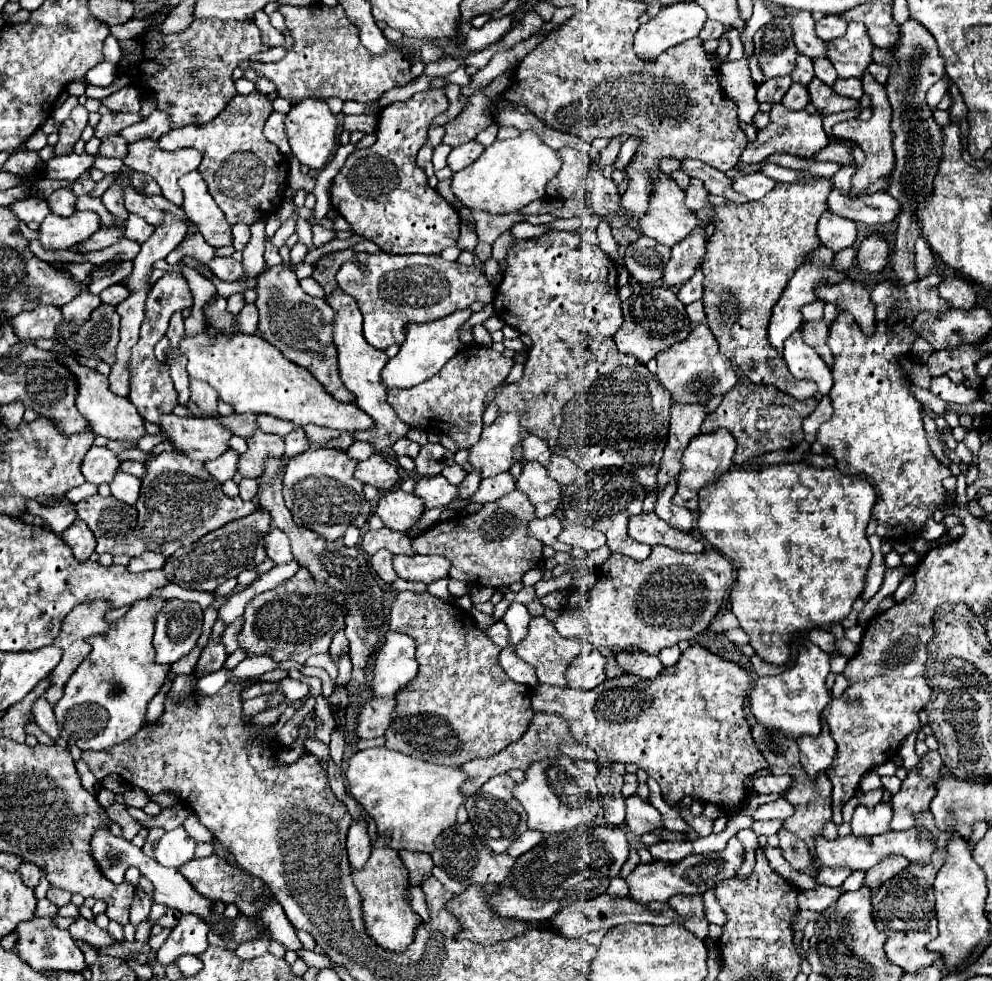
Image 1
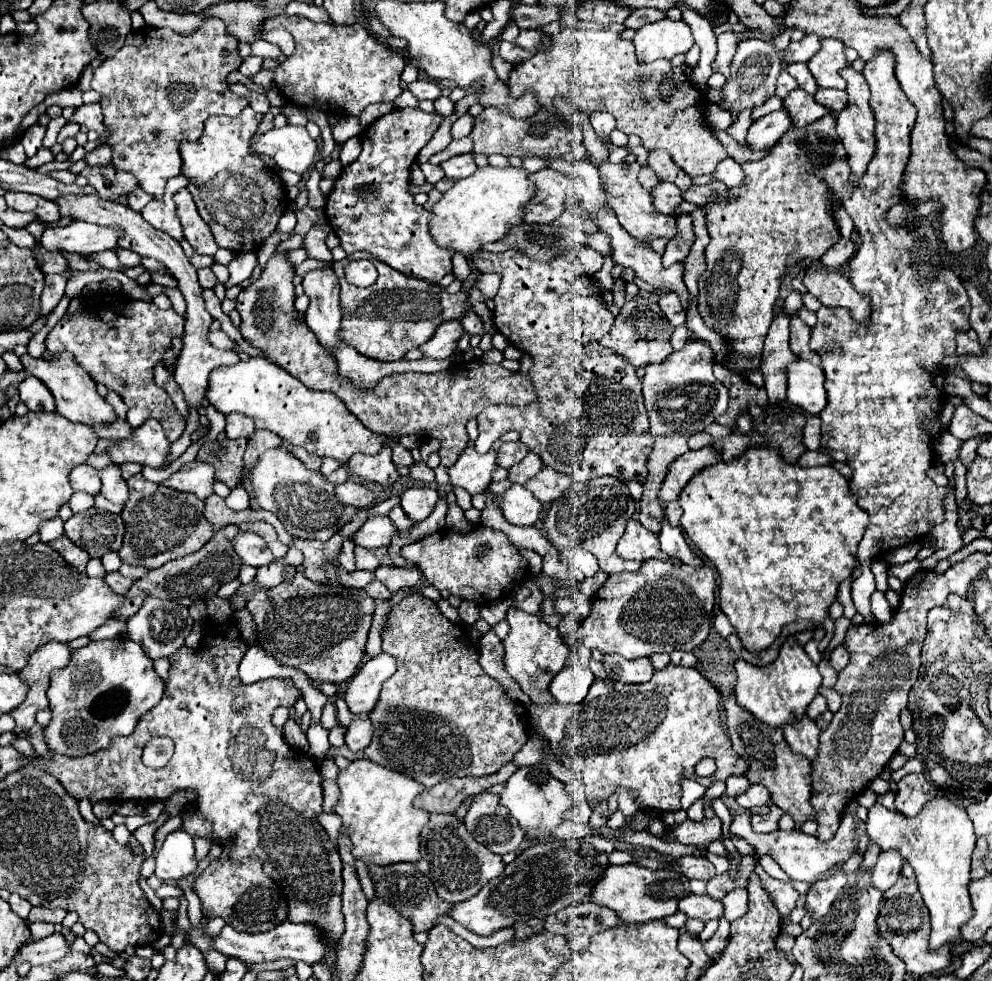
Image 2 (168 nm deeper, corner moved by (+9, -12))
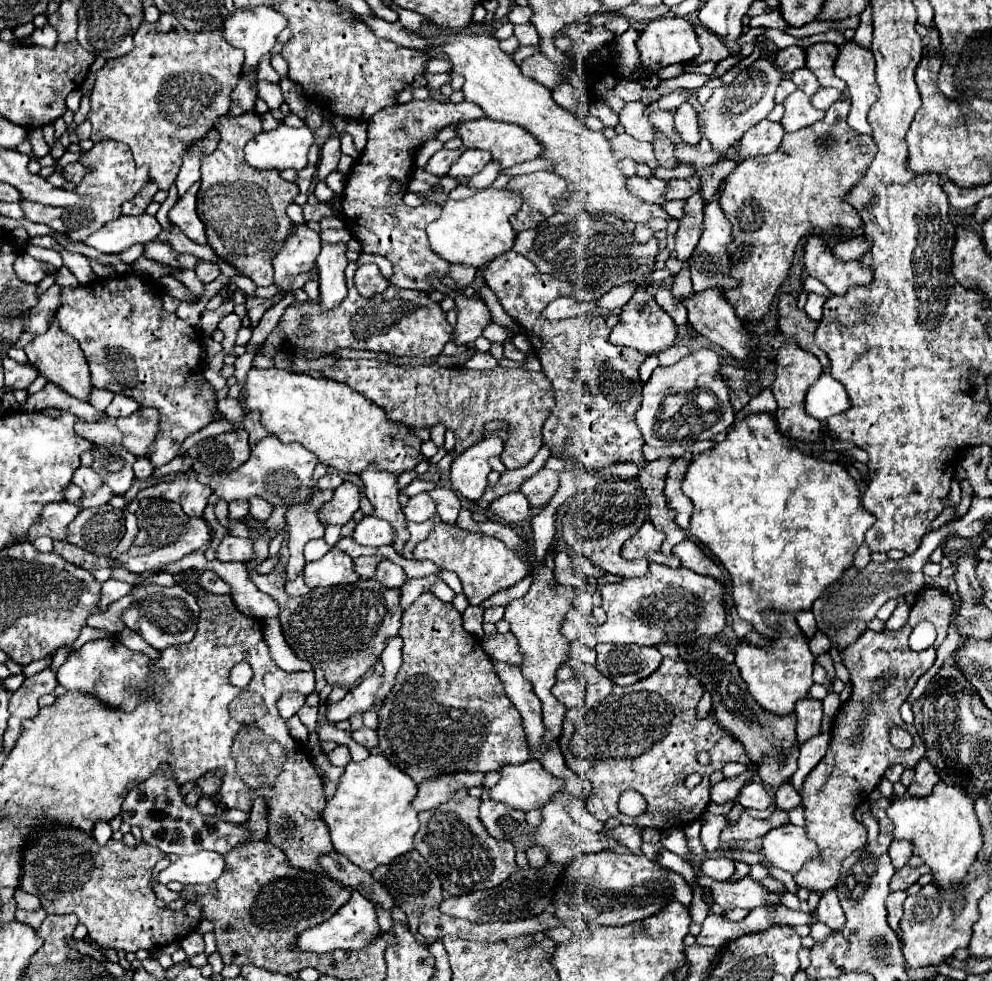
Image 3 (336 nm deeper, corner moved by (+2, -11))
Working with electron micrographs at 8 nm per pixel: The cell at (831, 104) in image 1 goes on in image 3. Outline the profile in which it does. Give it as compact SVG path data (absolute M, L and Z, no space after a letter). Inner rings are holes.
M794 91L786 101L784 101L784 117L782 117L782 127L786 131L798 131L804 129L816 121L820 121L824 111L818 111L810 105L810 99L802 95L802 91Z

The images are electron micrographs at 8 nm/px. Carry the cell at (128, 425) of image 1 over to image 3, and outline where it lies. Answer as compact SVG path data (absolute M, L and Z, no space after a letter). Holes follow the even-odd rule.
M56 317L50 319L48 323L48 331L44 335L34 337L26 347L24 347L28 361L34 363L40 371L40 375L44 375L48 381L52 381L54 385L62 387L66 393L70 393L72 397L78 397L82 401L88 401L88 395L92 391L92 383L90 383L90 371L88 371L88 363L82 355L82 349L78 347L78 343L60 329Z

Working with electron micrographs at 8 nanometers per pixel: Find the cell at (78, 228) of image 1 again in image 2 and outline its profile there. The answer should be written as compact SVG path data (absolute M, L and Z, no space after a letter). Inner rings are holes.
M75 220L69 226L49 226L43 230L39 246L45 250L63 250L71 254L93 254L101 250L115 250L121 232L99 224Z

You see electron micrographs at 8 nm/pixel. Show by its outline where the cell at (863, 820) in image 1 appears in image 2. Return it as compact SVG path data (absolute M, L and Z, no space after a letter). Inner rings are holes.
M933 798L915 818L907 818L899 812L887 810L881 804L875 804L865 820L865 832L881 850L897 850L913 866L915 876L919 878L919 892L931 914L929 950L937 950L945 944L959 944L961 926L973 916L967 886L971 880L969 870L975 834L967 812L945 798Z

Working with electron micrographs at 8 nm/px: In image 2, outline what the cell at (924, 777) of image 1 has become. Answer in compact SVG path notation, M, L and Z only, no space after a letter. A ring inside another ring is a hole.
M907 774L897 782L895 808L903 816L917 816L923 806L933 800L937 788L925 780L923 774Z

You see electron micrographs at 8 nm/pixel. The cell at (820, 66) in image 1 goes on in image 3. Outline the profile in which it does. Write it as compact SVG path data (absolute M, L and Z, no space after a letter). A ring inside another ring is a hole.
M802 67L802 69L798 69L798 71L794 71L792 75L790 75L790 79L796 83L796 87L800 89L800 91L804 91L808 97L812 97L818 89L820 89L820 83L818 83L818 79L812 75L812 71L810 69L806 69L806 67Z

